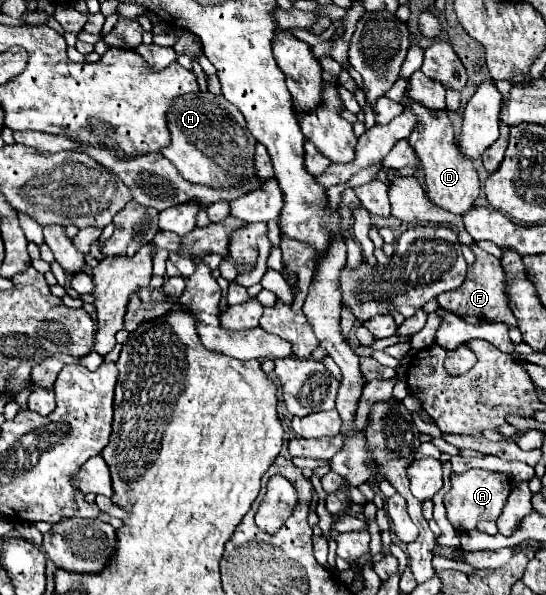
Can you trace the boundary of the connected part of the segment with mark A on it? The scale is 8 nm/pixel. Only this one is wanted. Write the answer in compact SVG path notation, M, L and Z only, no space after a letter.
M471 468L471 470L467 470L465 474L459 474L459 476L453 474L451 476L451 490L445 494L447 518L453 524L453 528L459 530L459 532L475 530L477 522L481 522L481 520L493 520L495 522L501 516L501 510L503 510L511 490L513 490L511 480L505 474L499 474L499 472Z

